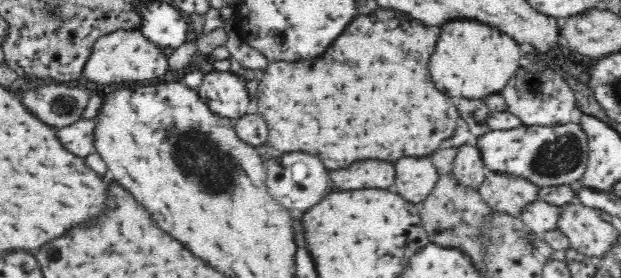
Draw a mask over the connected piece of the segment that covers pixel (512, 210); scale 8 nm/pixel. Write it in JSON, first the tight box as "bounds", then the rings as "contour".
{"bounds":[479,171,542,218],"contour":[[[489,171],[479,191],[484,202],[492,206],[496,213],[514,218],[522,218],[528,206],[542,200],[540,187],[532,181]]]}

